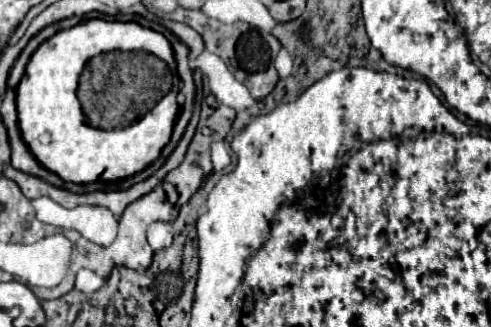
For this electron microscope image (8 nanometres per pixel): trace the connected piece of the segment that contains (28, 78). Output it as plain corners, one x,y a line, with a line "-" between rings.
90,19
78,23
76,27
62,29
48,41
44,41
26,67
26,73
16,87
16,107
18,107
18,125
22,139
26,141
32,155
42,167
56,173
60,179
70,183
92,183
92,181
114,181
124,179
146,169
166,143
170,141
172,127
178,117
178,81
172,91
156,103
156,107
146,113
144,119
126,119
122,129
104,131
86,123
86,115
76,97
78,79
88,59
106,51
150,51
156,57
164,59
170,67
176,67
174,51
170,41
148,27
142,27
136,21
102,21

